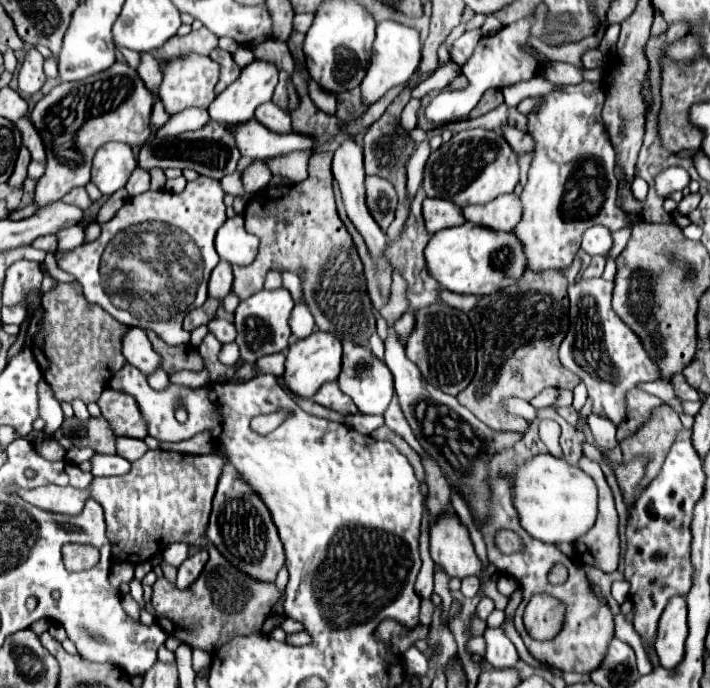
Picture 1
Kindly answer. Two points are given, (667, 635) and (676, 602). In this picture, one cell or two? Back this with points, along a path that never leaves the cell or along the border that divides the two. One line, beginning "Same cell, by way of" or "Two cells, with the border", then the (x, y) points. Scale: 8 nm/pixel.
Same cell, by way of (672, 620)

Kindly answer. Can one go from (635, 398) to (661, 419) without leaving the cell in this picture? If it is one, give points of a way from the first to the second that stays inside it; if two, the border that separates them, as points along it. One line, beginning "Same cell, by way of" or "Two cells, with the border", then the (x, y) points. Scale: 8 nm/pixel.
Two cells, with the border (619, 441), (634, 434), (645, 421), (651, 419), (651, 413), (661, 402)

